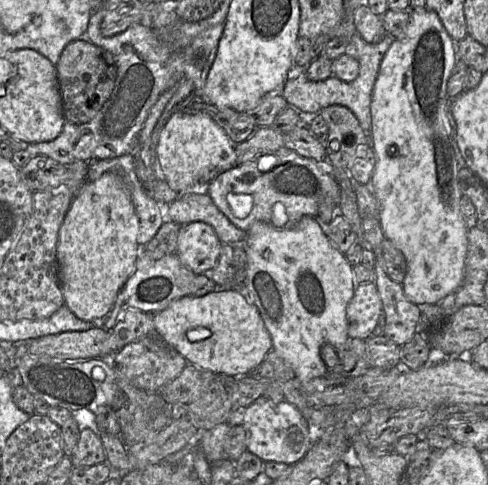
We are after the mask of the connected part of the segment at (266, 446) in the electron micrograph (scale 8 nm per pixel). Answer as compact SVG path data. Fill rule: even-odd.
M263 396L243 410L242 426L246 432L247 450L263 462L294 465L308 452L314 442L314 431L301 413L286 400L273 403Z

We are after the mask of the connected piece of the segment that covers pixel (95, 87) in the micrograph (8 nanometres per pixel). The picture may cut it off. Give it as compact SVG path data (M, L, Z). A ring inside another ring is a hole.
M77 39L64 48L56 70L65 120L74 124L92 120L109 98L115 84L117 66L113 55L88 40Z

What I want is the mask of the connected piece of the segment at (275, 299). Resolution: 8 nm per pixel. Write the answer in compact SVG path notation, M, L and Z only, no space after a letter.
M303 216L290 228L276 227L272 221L257 221L246 231L243 241L247 254L244 295L257 307L271 336L272 349L293 369L299 384L328 375L330 368L321 357L321 347L330 344L340 352L349 338L346 309L356 285L360 284L355 281L353 266L325 235L318 219L312 216Z

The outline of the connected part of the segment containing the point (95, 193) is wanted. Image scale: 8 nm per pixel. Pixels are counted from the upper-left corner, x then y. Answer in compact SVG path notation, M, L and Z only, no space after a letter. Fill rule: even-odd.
M106 172L82 185L65 215L57 244L59 282L64 305L76 317L83 321L99 321L111 311L118 293L135 271L138 232L139 218L132 203L131 193L119 174Z

